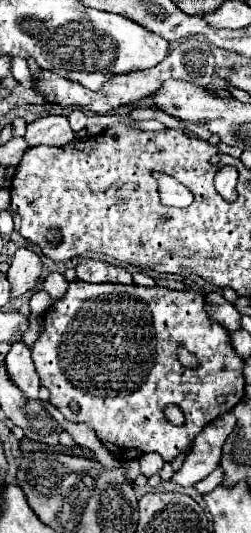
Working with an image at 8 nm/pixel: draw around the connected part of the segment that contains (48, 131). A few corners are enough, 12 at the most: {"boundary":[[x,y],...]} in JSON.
{"boundary":[[66,116],[36,118],[26,126],[28,146],[64,146],[74,138]]}

